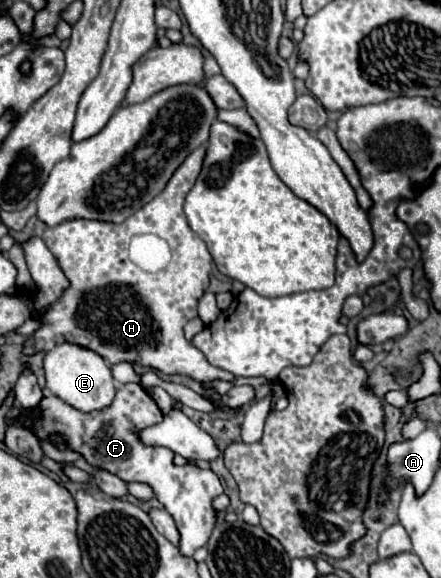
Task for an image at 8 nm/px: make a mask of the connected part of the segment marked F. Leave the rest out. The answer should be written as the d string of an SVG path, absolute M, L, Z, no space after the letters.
M125 383L119 387L115 401L95 413L81 413L57 397L45 397L41 401L41 415L33 419L35 435L47 439L49 433L61 433L69 449L79 451L93 467L111 471L123 481L149 483L157 499L165 505L167 513L175 519L179 531L179 553L191 557L195 549L203 547L215 527L217 511L211 507L211 499L223 493L219 477L211 469L199 469L195 465L173 465L173 451L165 447L145 447L139 441L139 429L155 425L163 419L155 401L137 383Z

